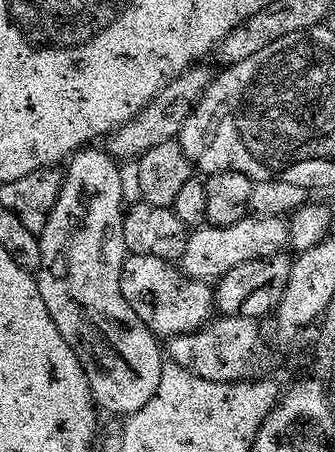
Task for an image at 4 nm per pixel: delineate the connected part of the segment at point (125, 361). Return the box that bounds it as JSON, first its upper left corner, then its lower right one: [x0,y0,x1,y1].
[37,147,165,415]

